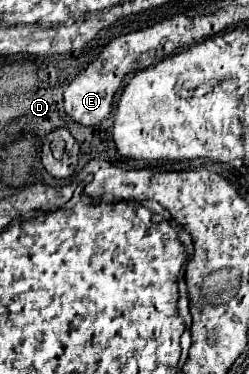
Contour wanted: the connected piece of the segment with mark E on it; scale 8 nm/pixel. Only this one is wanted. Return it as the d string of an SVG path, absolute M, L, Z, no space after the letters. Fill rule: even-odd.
M126 65L126 69L114 71L124 73L122 77L100 77L90 81L72 81L68 89L64 91L64 109L66 113L80 125L96 127L98 123L106 121L112 113L114 95L120 89L120 81L124 81L126 75L132 75L138 71L140 65Z

